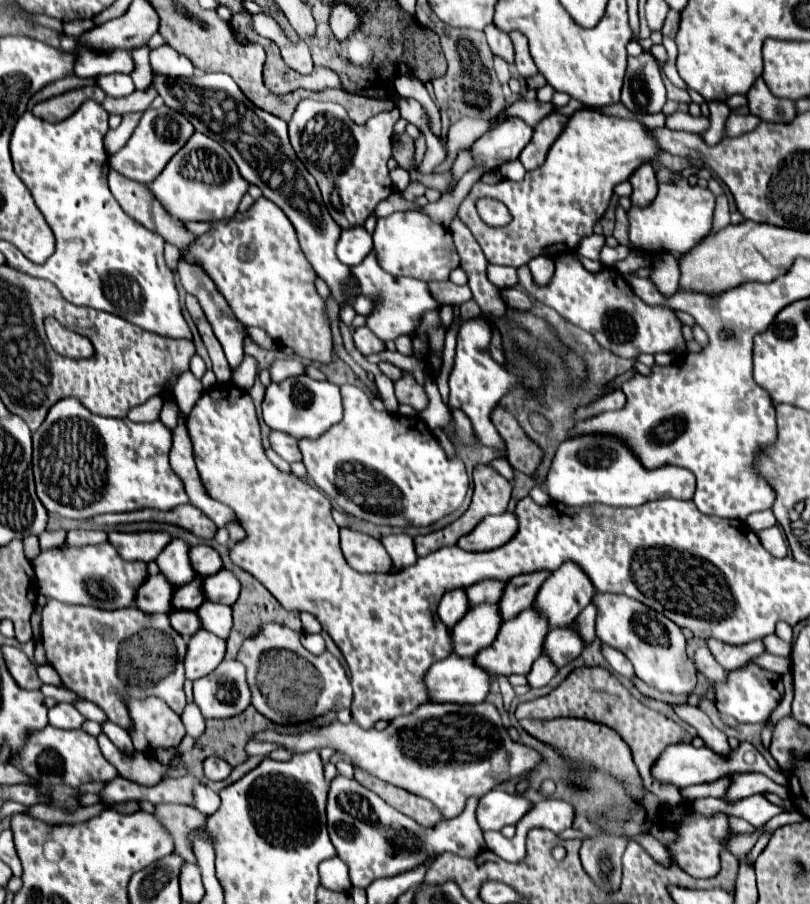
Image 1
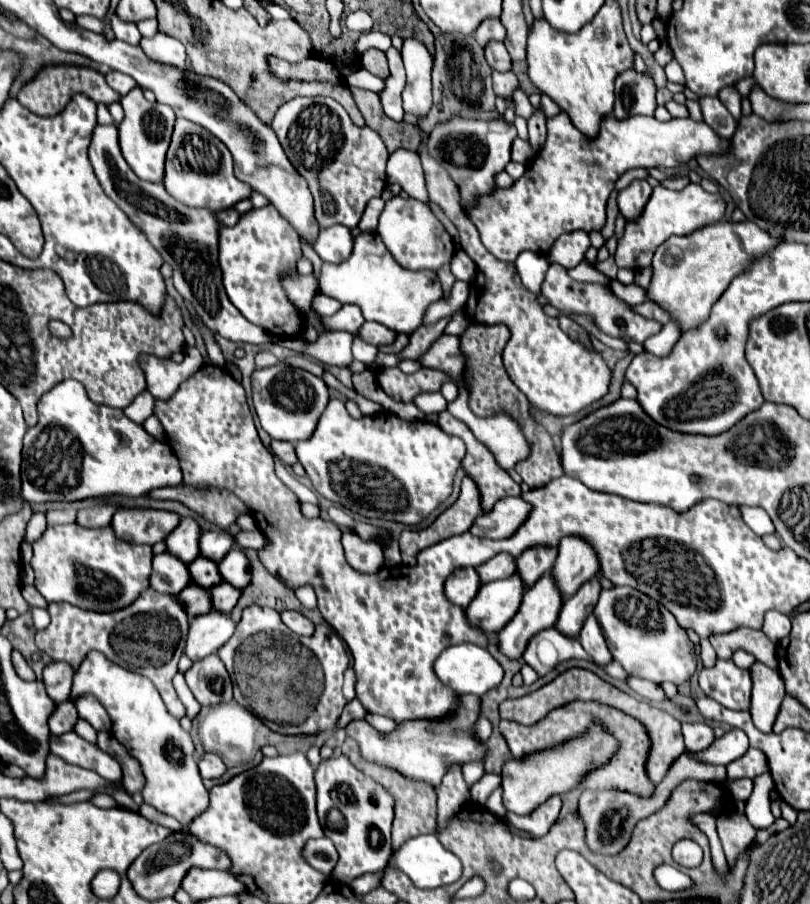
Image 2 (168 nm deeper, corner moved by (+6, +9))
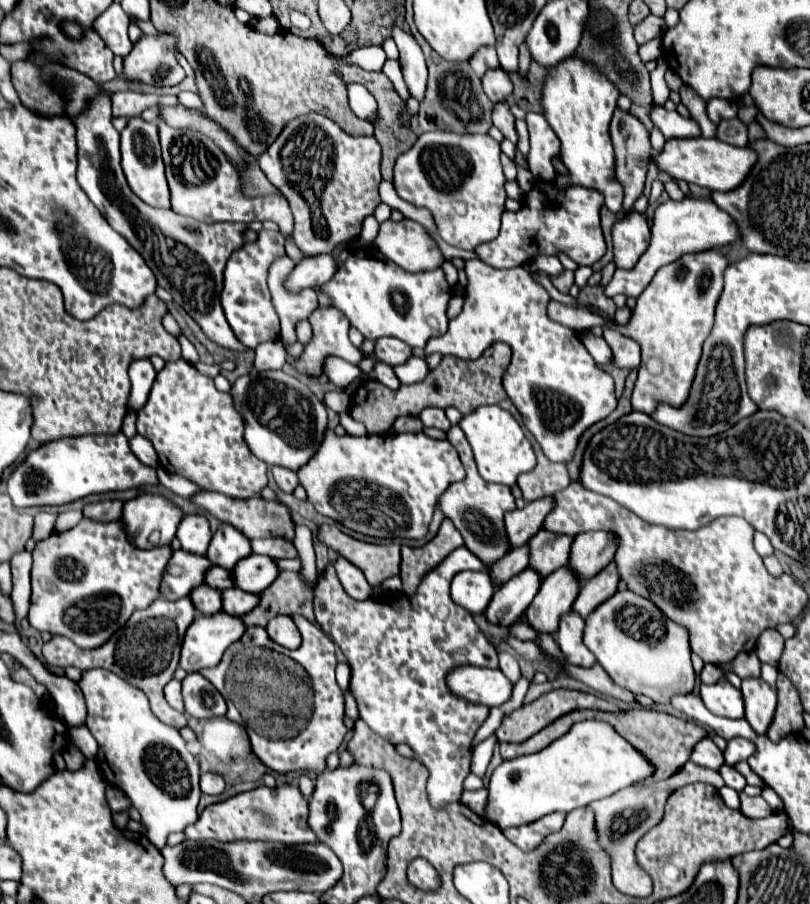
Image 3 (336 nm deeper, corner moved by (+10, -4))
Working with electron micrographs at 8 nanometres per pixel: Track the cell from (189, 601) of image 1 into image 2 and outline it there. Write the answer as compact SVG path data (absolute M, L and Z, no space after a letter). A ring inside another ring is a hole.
M198 556L194 562L190 562L188 572L190 572L190 582L198 584L206 590L212 588L214 584L222 582L222 578L218 574L218 566L212 560L204 558L204 556Z

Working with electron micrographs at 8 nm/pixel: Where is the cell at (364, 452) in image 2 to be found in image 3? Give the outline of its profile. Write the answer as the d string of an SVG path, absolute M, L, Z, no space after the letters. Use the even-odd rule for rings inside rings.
M326 429L326 437L320 449L304 467L300 467L298 479L316 511L342 523L346 529L376 539L422 539L428 533L438 497L452 483L462 481L464 473L466 471L460 463L458 451L450 445L450 441L436 441L426 433L338 437L332 429Z

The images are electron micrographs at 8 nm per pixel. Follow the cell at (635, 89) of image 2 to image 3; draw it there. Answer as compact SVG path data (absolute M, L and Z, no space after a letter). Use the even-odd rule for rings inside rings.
M616 109L614 117L612 117L612 125L610 125L610 137L612 137L612 143L614 143L614 151L616 151L616 179L624 187L624 205L622 205L620 213L630 213L634 201L644 191L646 165L648 165L648 159L650 159L650 153L652 153L650 135L646 133L644 125L636 117Z

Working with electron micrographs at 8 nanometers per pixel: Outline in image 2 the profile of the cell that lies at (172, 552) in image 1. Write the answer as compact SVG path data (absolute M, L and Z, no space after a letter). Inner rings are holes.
M182 518L180 524L170 532L166 538L166 552L172 556L178 556L182 562L196 560L200 550L198 550L198 538L200 538L200 528L192 518Z

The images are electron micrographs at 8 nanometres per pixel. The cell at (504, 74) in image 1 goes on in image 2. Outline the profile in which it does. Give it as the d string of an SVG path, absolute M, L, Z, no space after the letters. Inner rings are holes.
M492 72L492 74L494 74L494 92L510 102L512 90L518 86L516 74L514 72Z

